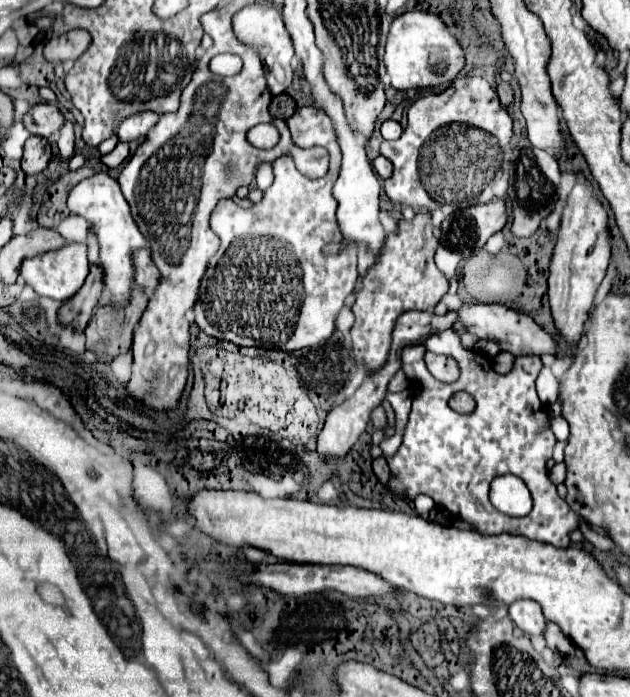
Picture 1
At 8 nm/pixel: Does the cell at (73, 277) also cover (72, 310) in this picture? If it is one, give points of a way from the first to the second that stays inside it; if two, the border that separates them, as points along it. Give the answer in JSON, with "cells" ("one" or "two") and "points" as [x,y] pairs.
{"cells":"two","points":[[60,304],[68,301],[74,294],[78,293],[78,290],[84,285],[88,277],[91,265]]}

